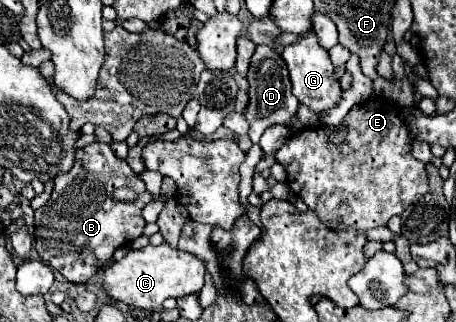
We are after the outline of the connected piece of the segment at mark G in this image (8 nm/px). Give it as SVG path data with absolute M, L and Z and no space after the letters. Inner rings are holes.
M312 31L300 35L296 39L296 43L284 47L282 49L282 59L286 61L288 71L290 71L292 93L298 97L300 103L310 107L314 113L324 113L324 111L332 109L340 101L342 89L340 89L340 83L338 83L338 79L334 75L334 67L330 63L328 51L318 43L318 37Z

